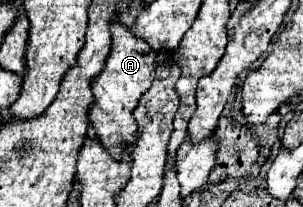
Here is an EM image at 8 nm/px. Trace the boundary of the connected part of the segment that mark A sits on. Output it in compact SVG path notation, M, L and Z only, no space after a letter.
M114 22L110 30L112 30L112 52L106 60L106 68L92 82L92 92L96 102L90 110L90 122L94 126L100 144L108 150L108 154L112 158L122 160L126 154L130 154L130 148L134 146L136 120L132 112L138 106L140 94L144 94L148 86L152 86L154 82L156 52L142 38L126 30L122 24Z

